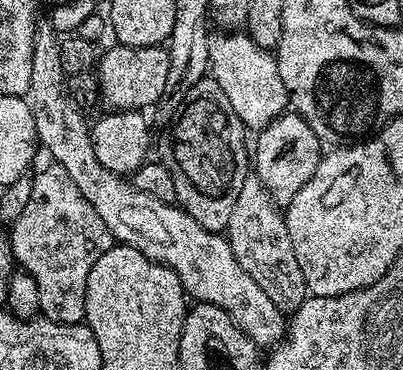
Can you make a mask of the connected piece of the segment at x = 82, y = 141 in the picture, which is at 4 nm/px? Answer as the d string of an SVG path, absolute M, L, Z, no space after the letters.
M48 23L41 24L36 31L34 39L34 59L30 63L30 87L26 94L27 100L32 107L34 115L34 127L36 128L36 140L49 153L51 160L57 165L61 165L74 179L74 187L82 191L84 201L98 211L98 216L102 218L102 223L111 231L113 238L121 245L134 247L134 251L142 251L146 259L162 263L178 275L182 283L185 294L193 302L205 301L214 307L222 307L230 315L230 319L239 329L246 334L257 347L275 347L284 340L286 332L286 317L280 312L274 303L270 303L270 298L266 296L266 291L250 279L246 271L242 271L238 259L234 259L234 251L230 251L230 243L227 236L206 231L198 219L194 219L185 209L180 208L179 204L167 205L162 203L162 199L154 199L146 191L138 191L127 176L110 171L98 163L98 155L94 155L94 143L90 132L90 121L84 118L85 110L74 103L74 99L68 94L66 84L66 74L62 67L62 51L56 30Z

